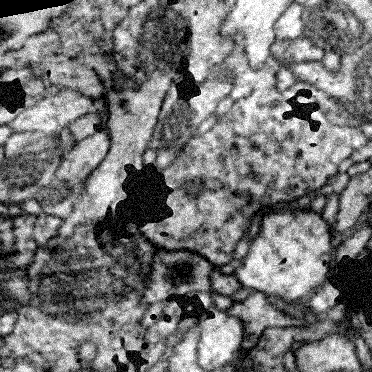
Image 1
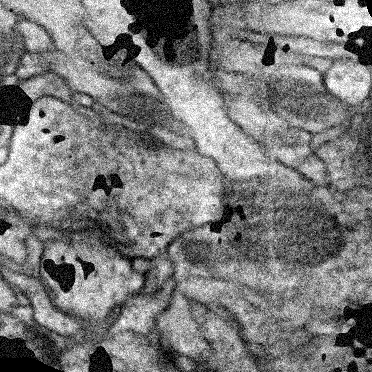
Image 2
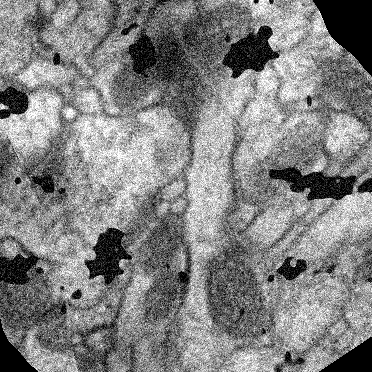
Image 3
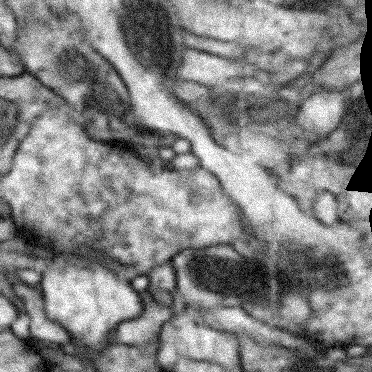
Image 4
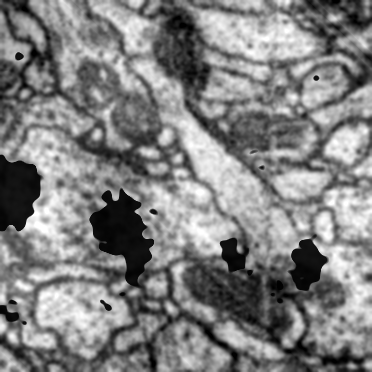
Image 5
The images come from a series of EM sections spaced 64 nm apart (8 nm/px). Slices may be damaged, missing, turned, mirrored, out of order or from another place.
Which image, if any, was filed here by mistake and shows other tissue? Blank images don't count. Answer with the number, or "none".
none

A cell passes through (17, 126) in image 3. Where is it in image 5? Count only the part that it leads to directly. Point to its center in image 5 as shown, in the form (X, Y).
(84, 314)

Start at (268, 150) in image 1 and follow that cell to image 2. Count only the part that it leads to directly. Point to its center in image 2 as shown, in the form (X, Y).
(60, 167)

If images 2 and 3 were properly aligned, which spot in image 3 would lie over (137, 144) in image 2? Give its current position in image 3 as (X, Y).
(139, 212)

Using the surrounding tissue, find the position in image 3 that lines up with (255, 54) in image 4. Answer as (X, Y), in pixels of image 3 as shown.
(313, 217)

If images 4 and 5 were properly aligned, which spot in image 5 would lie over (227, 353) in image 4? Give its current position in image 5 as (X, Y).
(218, 365)

